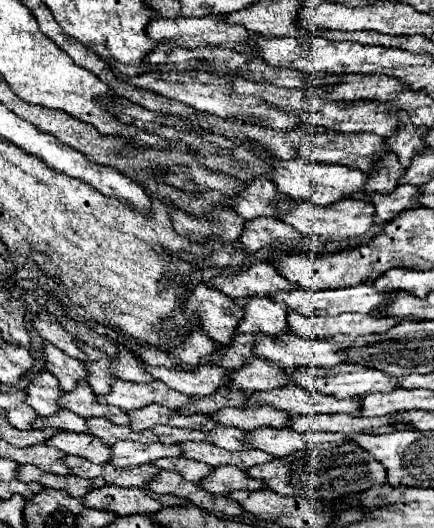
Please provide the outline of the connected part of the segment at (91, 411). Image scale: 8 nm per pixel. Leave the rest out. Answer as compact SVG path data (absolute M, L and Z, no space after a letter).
M80 380L80 384L76 384L76 388L72 392L64 392L58 398L58 404L82 418L92 418L92 416L102 416L106 420L112 420L118 426L126 426L130 424L130 418L124 410L116 408L116 406L108 406L108 404L100 404L96 400L96 394L92 392L92 388L88 386L86 380Z

